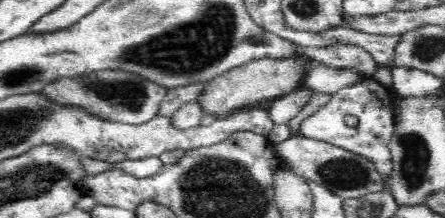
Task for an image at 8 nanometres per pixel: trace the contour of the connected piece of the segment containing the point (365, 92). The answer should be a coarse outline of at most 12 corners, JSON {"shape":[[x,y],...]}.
{"shape":[[385,85],[337,90],[299,135],[369,158],[388,185],[394,100]]}

